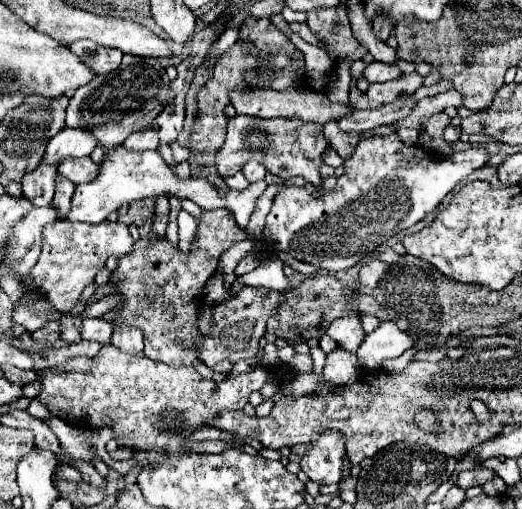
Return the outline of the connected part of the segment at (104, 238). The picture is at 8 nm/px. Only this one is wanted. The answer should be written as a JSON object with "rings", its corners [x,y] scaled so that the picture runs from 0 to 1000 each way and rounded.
{"rings":[[[113,430],[103,440],[92,440],[80,452],[80,499],[54,534],[54,542],[38,542],[42,582],[38,597],[61,597],[69,589],[96,593],[111,613],[134,613],[149,593],[165,558],[180,554],[180,542],[192,527],[199,527],[211,503],[238,503],[253,491],[253,464],[245,444],[234,436],[199,432],[192,440],[136,438],[126,430]]]}

